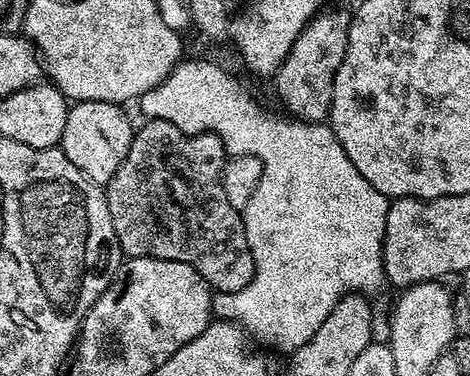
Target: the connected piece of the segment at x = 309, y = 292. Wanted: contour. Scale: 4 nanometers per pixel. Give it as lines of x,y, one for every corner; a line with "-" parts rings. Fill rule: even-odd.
189,58
179,62
178,66
160,85
146,92
138,100
138,106
140,106
144,114
142,116
145,119
164,119
166,122
175,124
176,128
180,128
185,134
216,134
220,136
229,157
236,155
256,156
256,160
260,160
262,165
260,184
256,184
256,192
252,192
252,200
248,200
248,204
240,212
244,232
248,236
248,248
252,252
254,275
246,288
240,288
240,292
232,292
231,294
215,293
213,295
212,310
219,319
238,323
259,347
267,348
266,346
271,346
274,350
293,352
300,349
304,344
308,344
308,340
312,340
312,336
316,336
316,328
320,328
320,324
324,324
324,320
328,320
328,312
332,312
332,308
336,308
336,304
345,294
374,296
374,293
381,286
384,286
386,273
382,267
382,244
391,199
384,197
380,192
376,192
376,188
372,188
372,184
368,184
368,180
364,180
364,176
360,176
360,172
356,172
356,164
352,164
352,160
348,160
348,152
344,152
340,140
336,140
334,129
330,125
322,122
291,120
286,116
277,118
276,115
269,114
256,99
252,98
230,73
208,60
189,60

